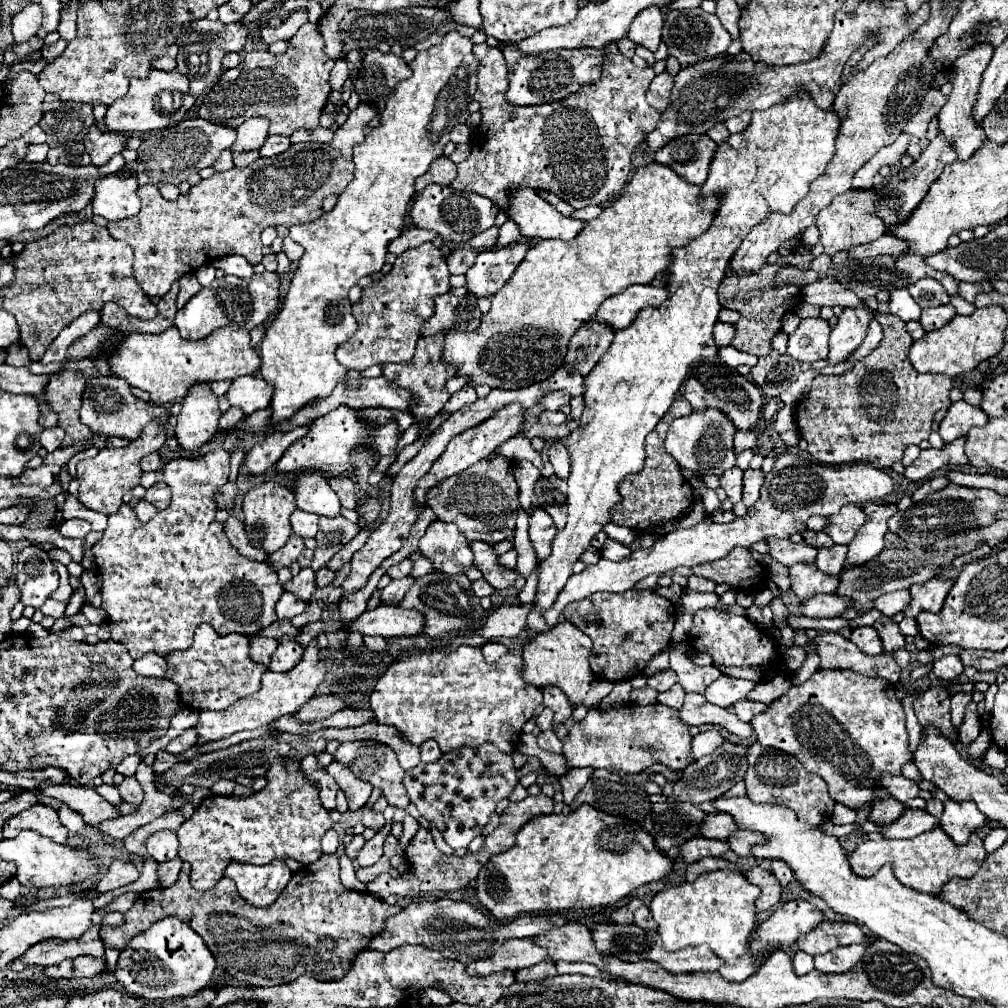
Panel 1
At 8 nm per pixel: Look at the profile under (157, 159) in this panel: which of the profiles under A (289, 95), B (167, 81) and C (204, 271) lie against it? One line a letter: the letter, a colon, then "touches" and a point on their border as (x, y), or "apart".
A: touches (216, 123)
B: touches (165, 127)
C: apart

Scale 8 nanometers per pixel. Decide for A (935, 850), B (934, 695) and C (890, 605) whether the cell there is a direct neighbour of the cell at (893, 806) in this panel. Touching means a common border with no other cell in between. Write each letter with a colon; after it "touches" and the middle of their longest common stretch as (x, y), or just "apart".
A: apart
B: apart
C: apart

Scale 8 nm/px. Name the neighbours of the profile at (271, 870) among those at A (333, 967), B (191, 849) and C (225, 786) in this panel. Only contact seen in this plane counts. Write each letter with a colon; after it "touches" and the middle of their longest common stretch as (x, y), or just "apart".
A: touches (250, 903)
B: touches (250, 863)
C: apart

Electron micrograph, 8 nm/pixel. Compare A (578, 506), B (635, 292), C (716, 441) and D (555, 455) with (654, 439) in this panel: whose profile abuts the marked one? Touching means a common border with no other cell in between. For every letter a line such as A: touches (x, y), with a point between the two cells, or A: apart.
A: touches (644, 458)
B: apart
C: touches (665, 438)
D: apart

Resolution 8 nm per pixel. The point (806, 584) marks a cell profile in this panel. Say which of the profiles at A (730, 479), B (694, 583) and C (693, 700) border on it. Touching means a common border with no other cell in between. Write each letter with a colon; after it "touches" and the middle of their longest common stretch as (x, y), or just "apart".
A: apart
B: apart
C: apart

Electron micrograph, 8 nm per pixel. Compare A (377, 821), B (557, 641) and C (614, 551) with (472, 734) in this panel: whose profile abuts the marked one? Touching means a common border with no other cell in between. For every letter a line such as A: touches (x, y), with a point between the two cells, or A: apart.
A: apart
B: touches (523, 675)
C: apart

